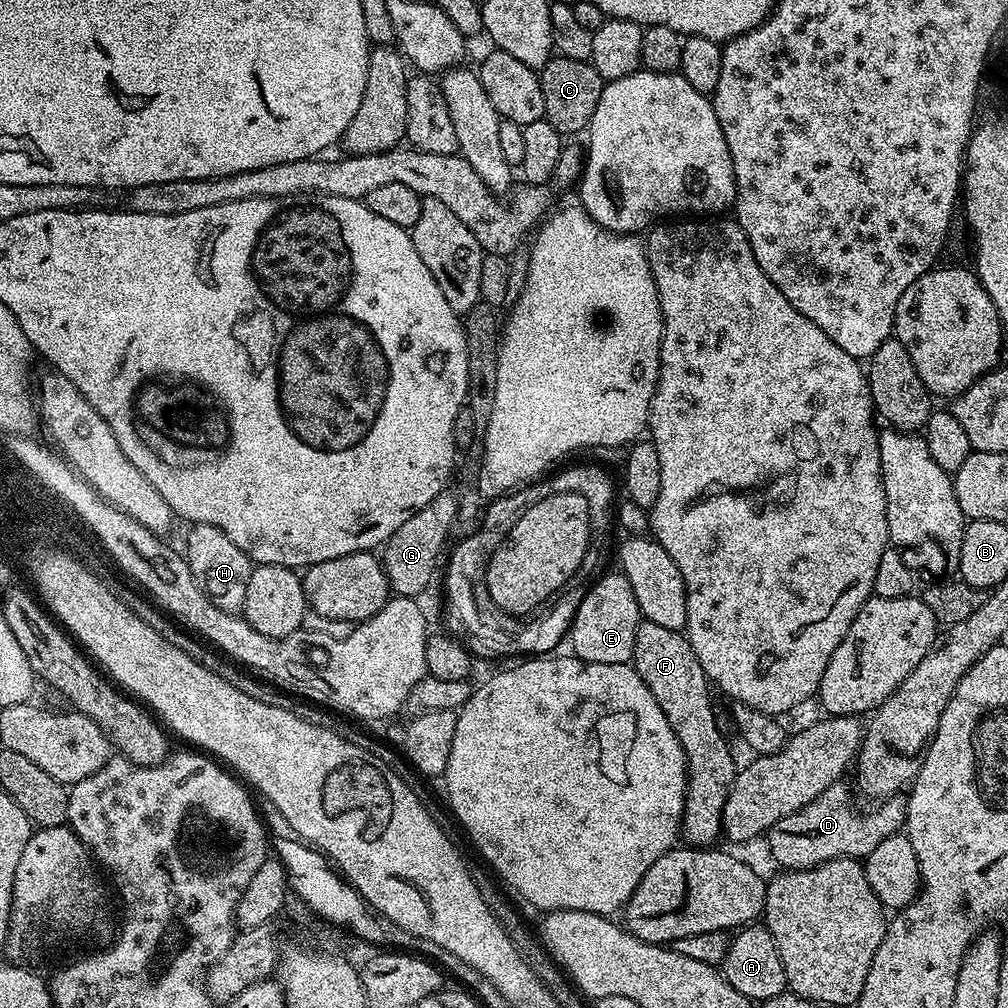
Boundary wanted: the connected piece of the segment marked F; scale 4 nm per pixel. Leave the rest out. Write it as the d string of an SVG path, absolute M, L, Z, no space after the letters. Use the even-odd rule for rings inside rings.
M649 620L638 626L631 663L642 682L646 682L650 694L654 694L658 706L662 706L662 714L666 714L666 722L670 722L688 763L688 794L680 822L683 839L688 839L685 841L692 846L715 845L716 839L722 836L722 814L738 763L720 733L720 724L708 697L709 678L684 632L666 630Z

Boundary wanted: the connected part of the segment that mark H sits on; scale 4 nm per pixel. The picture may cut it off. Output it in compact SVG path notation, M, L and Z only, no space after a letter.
M194 524L187 530L189 532L184 540L182 555L188 561L190 574L194 574L200 589L210 598L210 602L214 602L214 606L218 606L218 610L243 613L246 585L250 583L250 574L254 567L252 559L238 550L238 546L234 546L234 542L230 542L230 538L226 538L226 534L218 530L218 526Z

